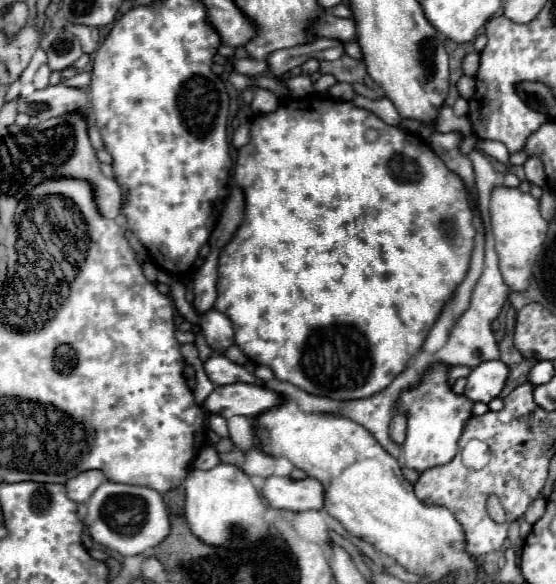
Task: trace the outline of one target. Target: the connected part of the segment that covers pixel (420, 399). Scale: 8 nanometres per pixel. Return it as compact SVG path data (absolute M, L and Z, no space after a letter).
M437 365L435 369L427 371L423 383L413 391L403 393L397 403L397 411L409 417L407 439L403 443L405 465L419 473L437 465L445 465L455 457L457 439L463 431L463 425L471 417L473 401L453 393L453 389L447 385L447 371L449 369L445 365Z

